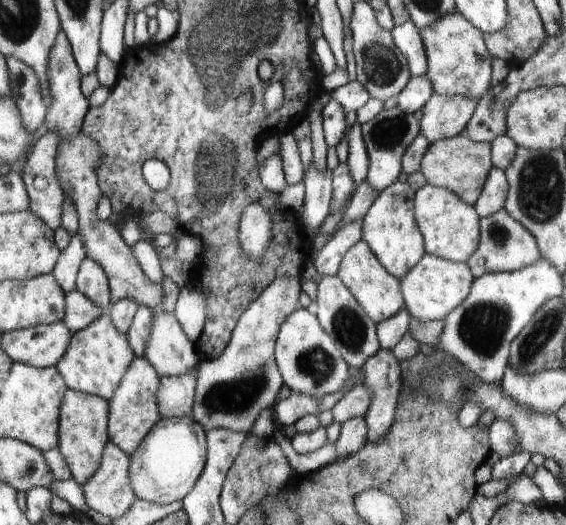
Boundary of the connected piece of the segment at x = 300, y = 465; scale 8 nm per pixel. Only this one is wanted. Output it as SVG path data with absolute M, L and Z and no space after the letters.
M275 429L271 439L275 440L288 459L289 465L299 474L310 474L328 466L337 459L335 444L325 444L321 449L310 454L298 454L291 445L288 437L279 429Z

